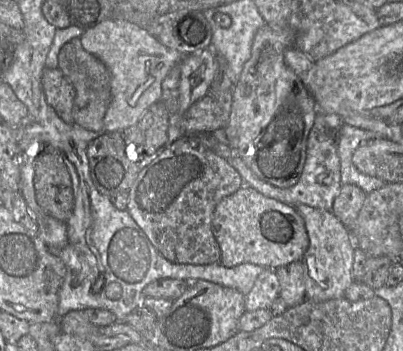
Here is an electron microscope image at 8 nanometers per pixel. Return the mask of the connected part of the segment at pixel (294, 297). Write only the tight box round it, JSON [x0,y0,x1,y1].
[276,261,306,308]

